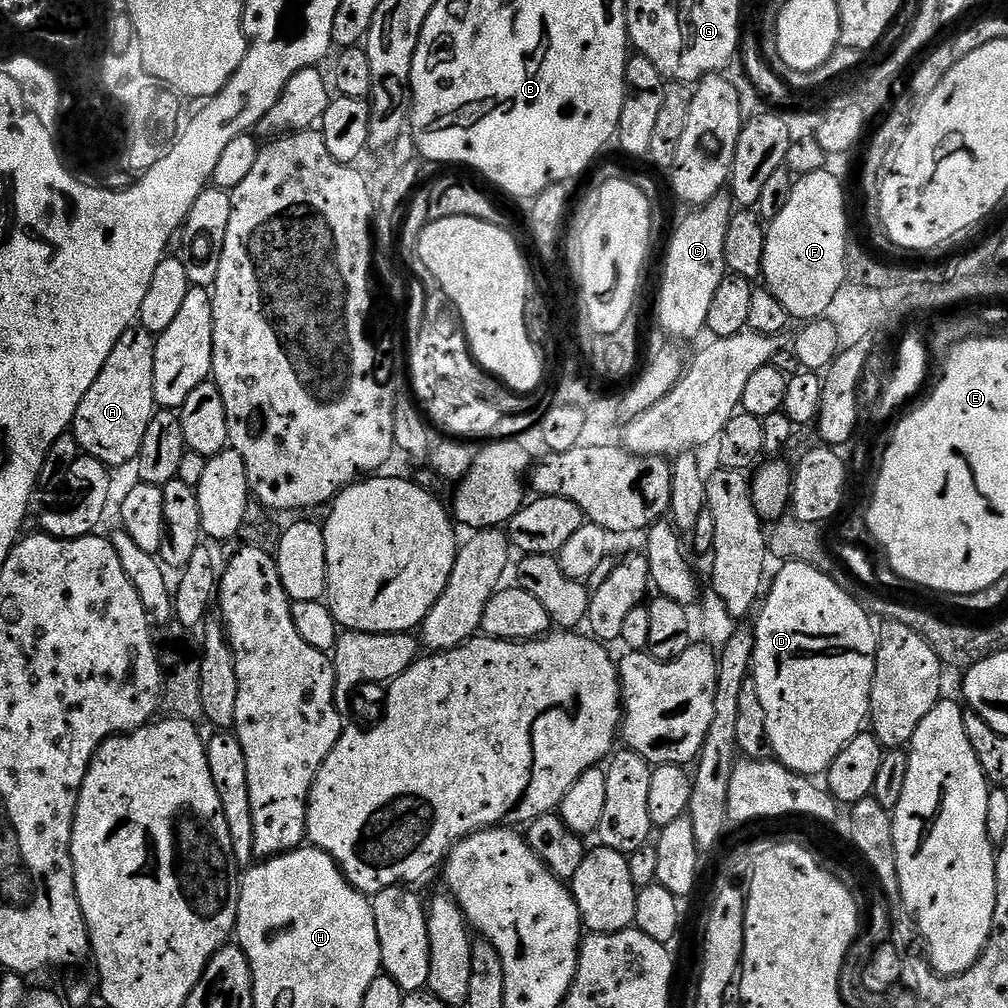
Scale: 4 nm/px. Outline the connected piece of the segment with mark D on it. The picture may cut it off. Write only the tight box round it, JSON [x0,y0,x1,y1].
[750,560,878,778]

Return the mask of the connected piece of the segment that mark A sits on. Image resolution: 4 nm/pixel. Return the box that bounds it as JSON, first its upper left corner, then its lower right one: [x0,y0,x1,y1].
[71,326,158,470]

